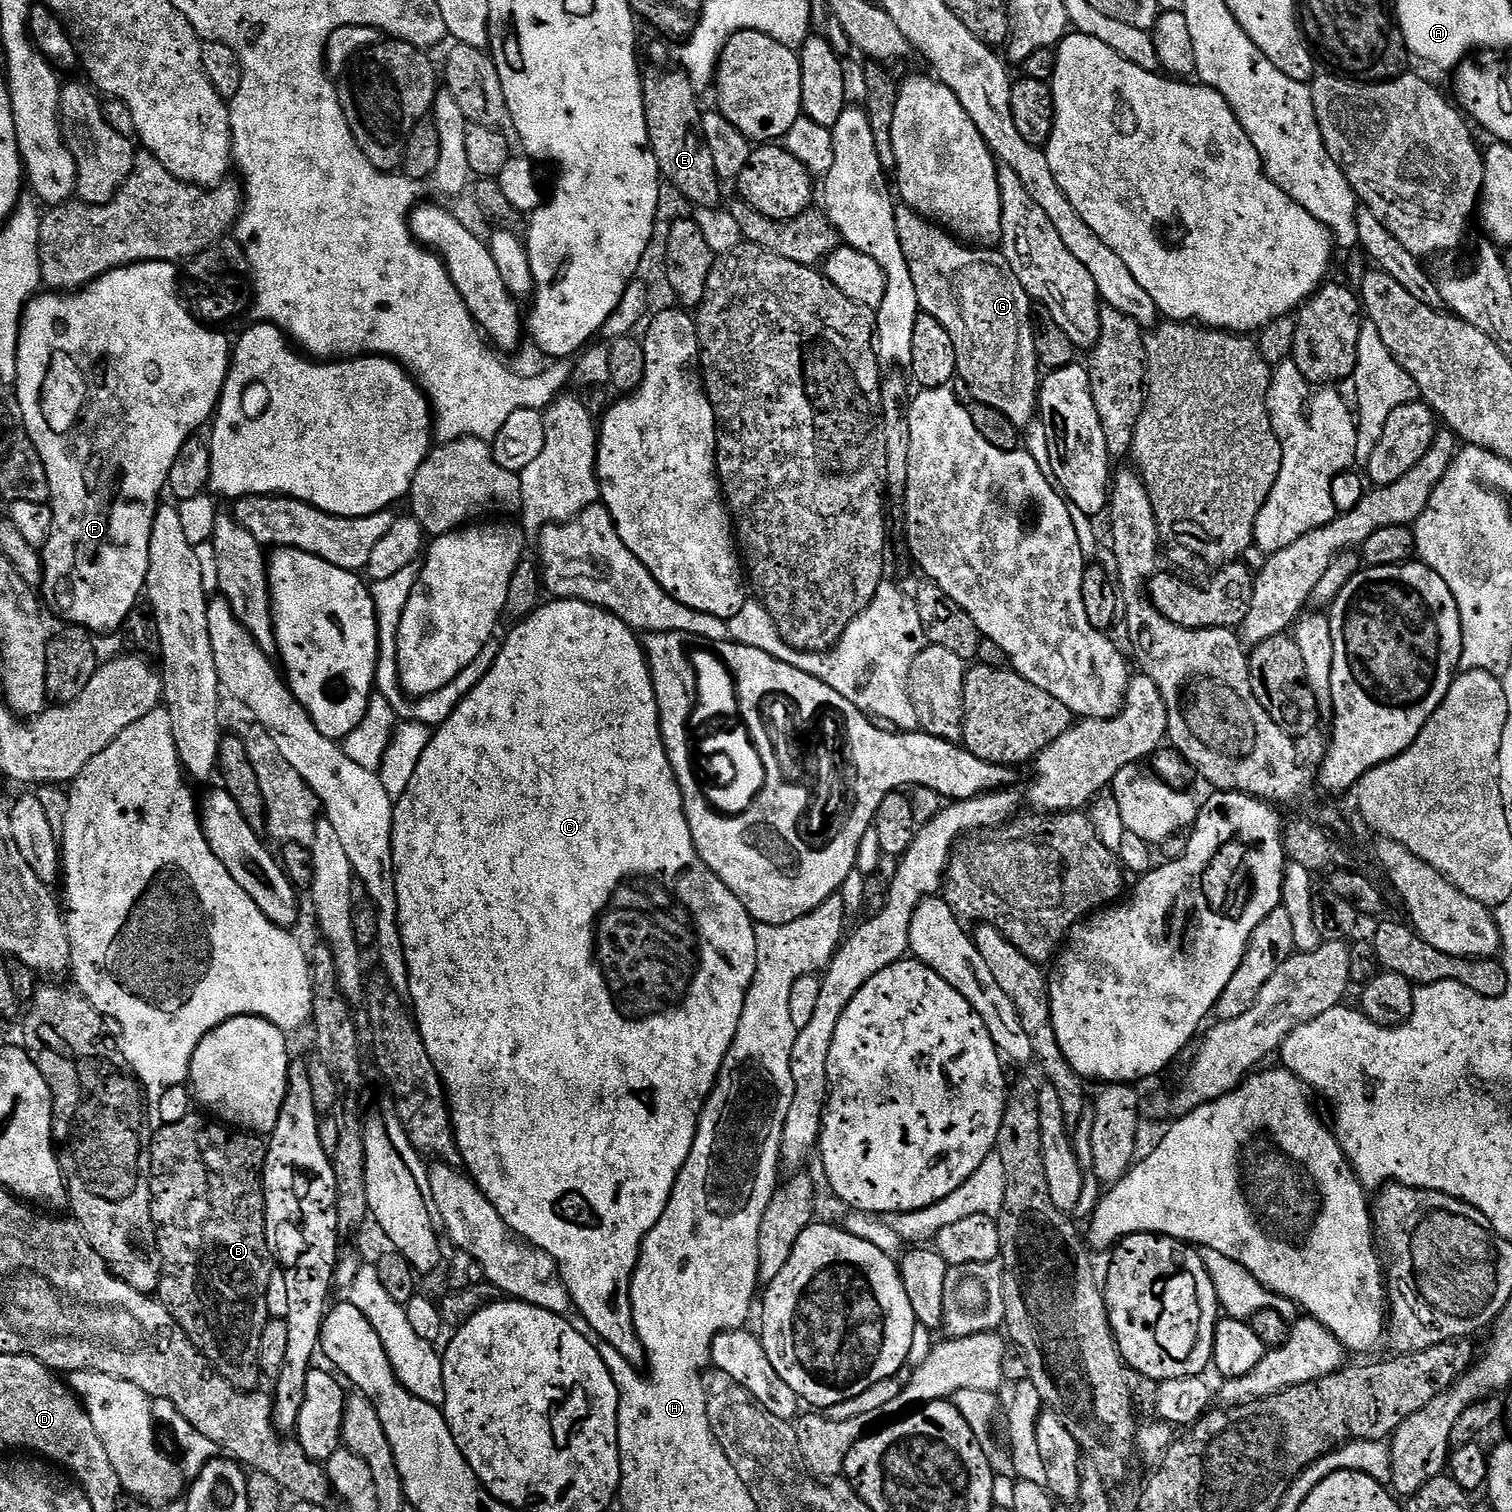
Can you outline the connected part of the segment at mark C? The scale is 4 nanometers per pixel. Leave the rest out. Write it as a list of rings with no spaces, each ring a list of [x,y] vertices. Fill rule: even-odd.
[[[552,598],[549,601],[549,604],[541,603],[539,607],[532,610],[537,612],[530,613],[508,637],[503,637],[497,661],[490,667],[480,684],[474,686],[468,696],[464,697],[448,720],[433,731],[432,740],[426,746],[425,753],[421,755],[421,761],[418,762],[410,786],[407,786],[400,800],[395,801],[393,866],[396,869],[397,882],[397,922],[400,925],[402,946],[405,947],[405,960],[409,972],[407,995],[412,998],[412,1004],[416,1007],[414,1019],[422,1034],[426,1054],[430,1054],[430,1062],[434,1062],[444,1083],[444,1091],[448,1093],[452,1130],[456,1133],[456,1151],[459,1159],[461,1161],[464,1159],[463,1167],[467,1175],[472,1177],[480,1192],[492,1203],[494,1210],[498,1210],[506,1226],[512,1229],[517,1237],[539,1246],[544,1255],[554,1261],[568,1295],[572,1298],[575,1311],[578,1310],[584,1315],[585,1322],[601,1336],[599,1339],[614,1350],[618,1350],[628,1364],[640,1370],[645,1367],[646,1357],[632,1317],[632,1275],[636,1272],[636,1263],[640,1260],[640,1247],[644,1244],[644,1238],[650,1234],[650,1230],[654,1230],[658,1218],[662,1218],[670,1202],[674,1182],[682,1166],[686,1166],[686,1158],[690,1158],[690,1150],[694,1146],[704,1104],[716,1086],[722,1062],[734,1042],[748,990],[755,978],[756,924],[752,915],[746,910],[746,906],[742,906],[740,899],[708,869],[706,862],[702,862],[702,858],[696,853],[696,843],[690,834],[688,815],[684,813],[684,795],[680,793],[680,783],[676,780],[676,771],[672,769],[672,757],[664,748],[664,739],[660,733],[660,707],[652,685],[652,674],[648,670],[648,661],[637,633],[627,624],[623,624],[614,613],[607,612],[604,608],[595,608],[593,604],[581,600]]]

